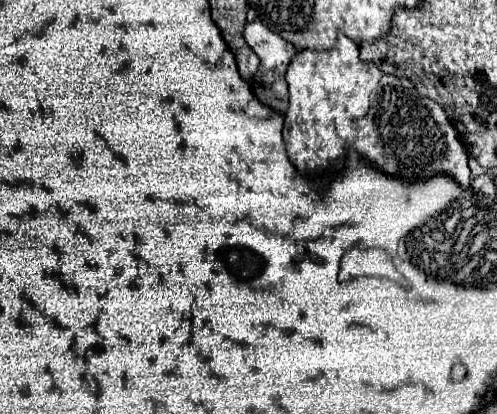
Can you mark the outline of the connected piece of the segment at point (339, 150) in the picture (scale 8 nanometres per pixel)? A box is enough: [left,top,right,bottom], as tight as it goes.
[283,34,469,190]

